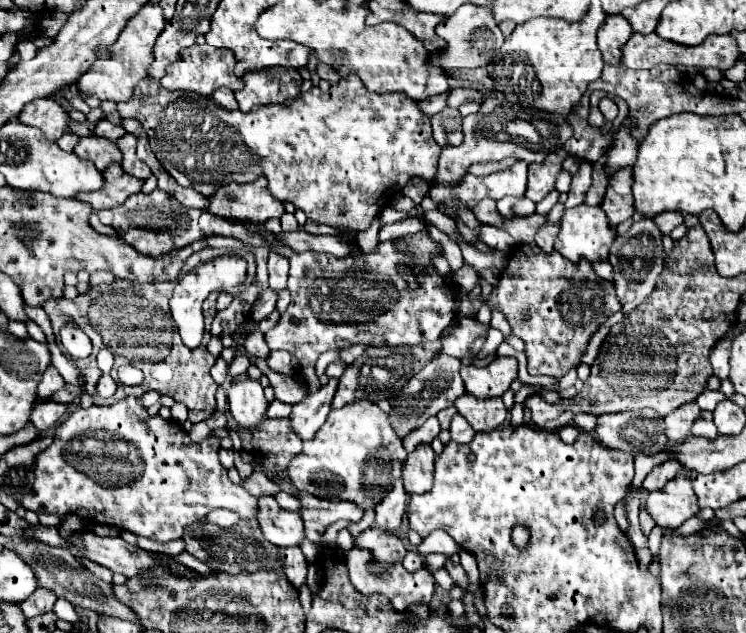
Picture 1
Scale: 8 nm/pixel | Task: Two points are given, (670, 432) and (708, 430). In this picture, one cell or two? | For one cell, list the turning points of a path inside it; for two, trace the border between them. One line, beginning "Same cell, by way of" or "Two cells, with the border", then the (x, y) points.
Two cells, with the border (692, 435), (690, 431), (691, 426), (693, 426), (695, 420), (697, 420), (702, 411)

